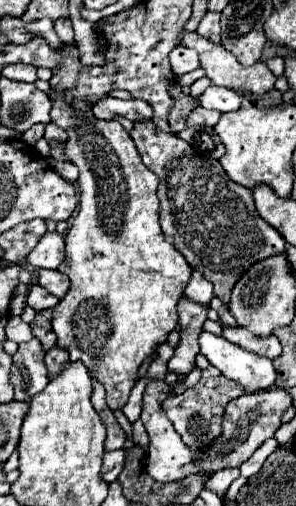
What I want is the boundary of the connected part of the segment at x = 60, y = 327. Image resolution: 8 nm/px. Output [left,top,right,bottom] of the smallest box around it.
[49,89,191,411]

